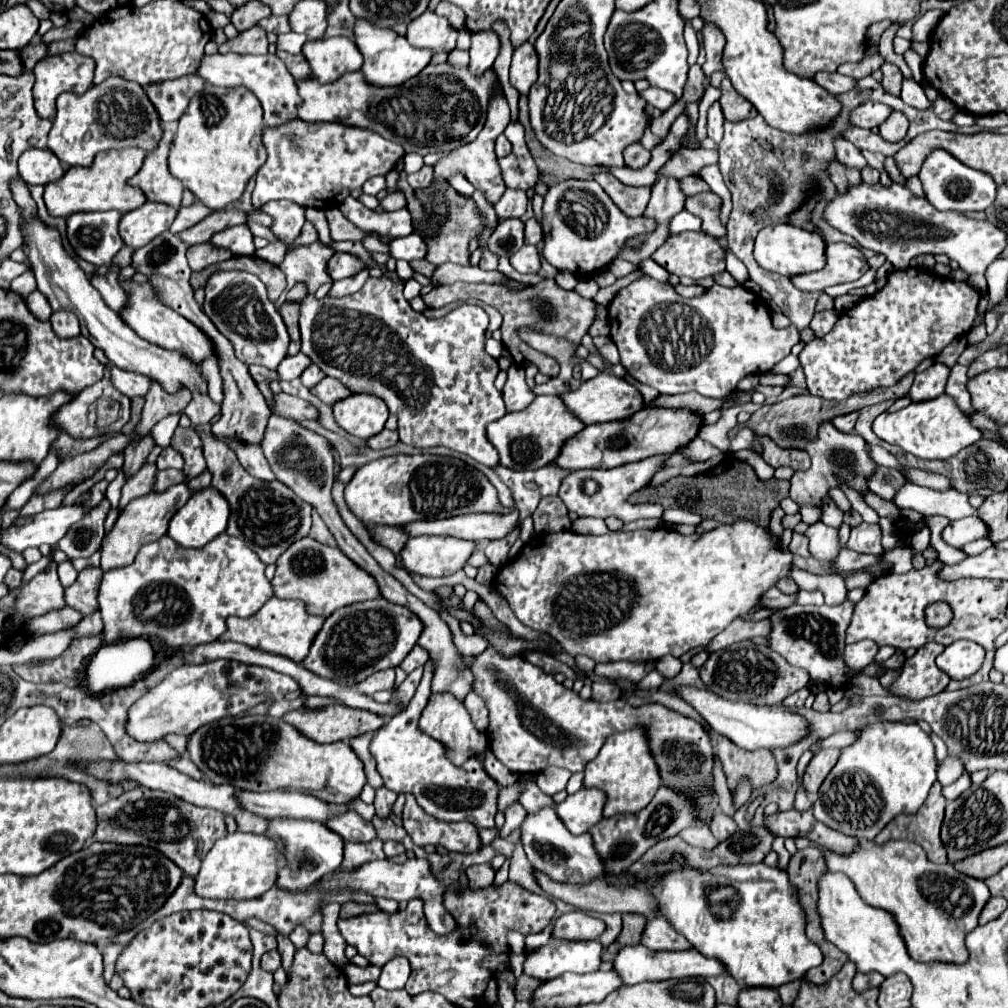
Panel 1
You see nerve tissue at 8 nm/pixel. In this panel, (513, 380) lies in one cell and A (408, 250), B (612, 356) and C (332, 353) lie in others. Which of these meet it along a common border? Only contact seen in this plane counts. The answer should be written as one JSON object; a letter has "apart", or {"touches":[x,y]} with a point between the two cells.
{"A":"apart","B":"apart","C":{"touches":[504,401]}}

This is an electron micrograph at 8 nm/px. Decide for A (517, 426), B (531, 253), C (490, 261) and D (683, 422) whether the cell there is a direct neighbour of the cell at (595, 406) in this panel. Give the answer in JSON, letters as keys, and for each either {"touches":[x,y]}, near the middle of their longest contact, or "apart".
{"A":{"touches":[570,411]},"B":"apart","C":"apart","D":{"touches":[615,420]}}

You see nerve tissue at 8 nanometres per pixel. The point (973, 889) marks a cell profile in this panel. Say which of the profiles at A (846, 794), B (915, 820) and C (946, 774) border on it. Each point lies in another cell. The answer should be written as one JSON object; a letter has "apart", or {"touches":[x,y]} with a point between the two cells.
{"A":{"touches":[865,841]},"B":{"touches":[915,843]},"C":"apart"}

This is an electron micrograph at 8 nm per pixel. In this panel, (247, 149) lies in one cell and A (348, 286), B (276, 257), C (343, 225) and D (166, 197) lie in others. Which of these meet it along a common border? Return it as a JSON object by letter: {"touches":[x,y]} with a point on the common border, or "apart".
{"A":"apart","B":"apart","C":"apart","D":{"touches":[168,165]}}

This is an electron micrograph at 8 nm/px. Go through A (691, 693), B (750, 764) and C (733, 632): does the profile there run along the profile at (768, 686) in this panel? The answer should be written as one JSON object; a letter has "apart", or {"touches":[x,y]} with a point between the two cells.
{"A":{"touches":[739,701]},"B":"apart","C":{"touches":[730,645]}}

